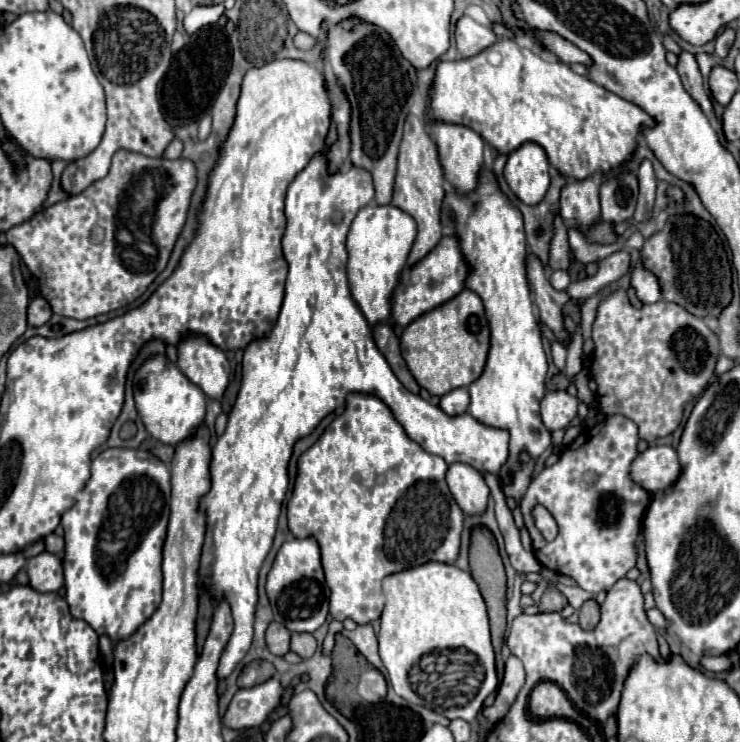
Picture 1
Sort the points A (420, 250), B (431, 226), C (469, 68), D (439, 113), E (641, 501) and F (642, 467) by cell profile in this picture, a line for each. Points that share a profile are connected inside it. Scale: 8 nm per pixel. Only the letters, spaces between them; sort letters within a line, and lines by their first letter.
A B
C D
E
F

